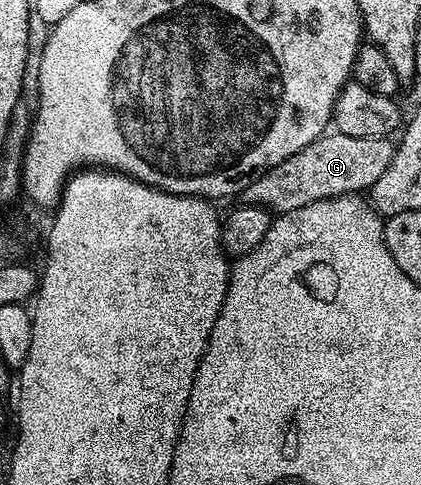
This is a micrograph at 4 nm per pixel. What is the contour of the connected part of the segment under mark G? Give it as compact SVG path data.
M327 132L312 144L300 148L300 152L288 156L284 164L276 164L276 168L254 178L240 198L243 203L263 206L265 210L279 215L320 200L366 192L372 184L376 184L376 180L380 180L380 176L384 176L384 170L392 164L395 149L395 143L390 138L361 138Z

